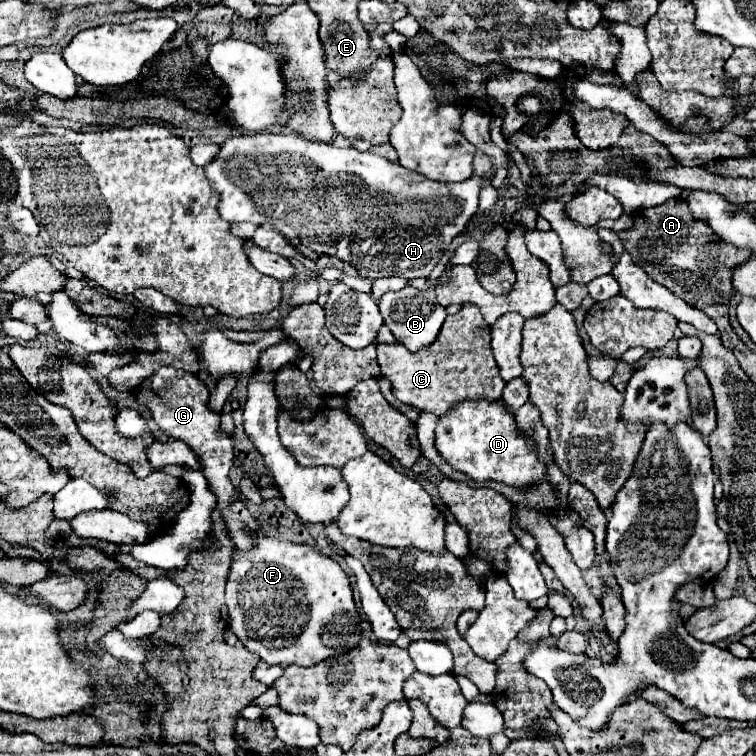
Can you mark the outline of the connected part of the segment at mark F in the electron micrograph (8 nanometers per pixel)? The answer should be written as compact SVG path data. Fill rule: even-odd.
M256 540L248 552L232 550L232 566L226 582L228 624L240 642L268 664L314 666L330 656L352 650L360 640L360 614L356 610L350 578L338 562L310 546L284 540Z

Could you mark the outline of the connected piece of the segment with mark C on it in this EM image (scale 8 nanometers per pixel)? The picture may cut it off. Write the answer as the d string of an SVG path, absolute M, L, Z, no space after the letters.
M464 304L458 314L448 316L438 340L422 352L412 354L402 344L378 344L376 352L382 376L392 382L394 396L422 412L442 416L464 398L502 398L506 382L500 378L490 350L490 326L474 304Z

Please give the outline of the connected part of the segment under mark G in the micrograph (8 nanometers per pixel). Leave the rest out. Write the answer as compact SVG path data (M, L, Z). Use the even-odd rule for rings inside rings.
M164 366L154 376L150 376L140 384L140 390L134 392L134 400L154 414L158 428L166 436L182 440L194 452L200 452L202 474L208 478L212 492L218 496L218 510L222 512L226 530L242 530L246 534L256 534L258 520L252 518L246 504L236 498L236 490L228 478L228 472L234 466L234 436L222 432L220 428L222 414L216 414L208 408L210 402L208 388L194 374L172 366Z

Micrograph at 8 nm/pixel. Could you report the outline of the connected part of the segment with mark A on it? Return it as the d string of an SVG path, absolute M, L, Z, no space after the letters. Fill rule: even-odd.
M670 198L666 204L644 208L640 210L640 216L634 216L634 228L620 232L620 238L624 242L624 248L630 252L634 264L640 264L644 272L654 278L658 284L666 286L670 292L680 296L690 306L700 308L714 320L714 314L722 314L722 318L716 320L718 328L722 332L728 332L728 304L708 304L706 298L730 298L732 292L732 268L744 264L752 256L748 248L732 248L732 244L726 244L708 228L708 224L702 224L702 220L696 220L688 212L688 204L682 198Z

